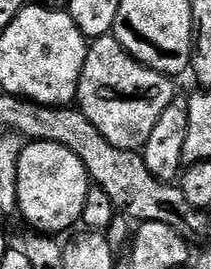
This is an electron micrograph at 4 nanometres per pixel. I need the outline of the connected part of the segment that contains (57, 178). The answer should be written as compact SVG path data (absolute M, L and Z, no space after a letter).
M26 142L21 149L19 165L17 166L17 211L27 222L32 230L37 233L44 233L50 237L60 236L60 231L72 232L73 226L81 223L84 201L91 188L91 180L83 161L71 153L63 145L54 143Z

